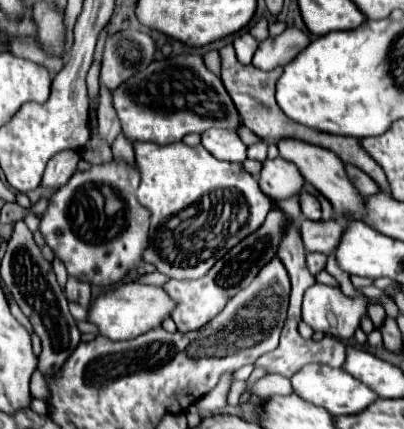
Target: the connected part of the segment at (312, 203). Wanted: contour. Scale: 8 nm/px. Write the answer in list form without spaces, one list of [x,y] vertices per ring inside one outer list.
[[[307,191],[301,193],[301,211],[311,221],[319,221],[321,219],[321,205],[319,205],[319,201],[313,195],[309,195]]]

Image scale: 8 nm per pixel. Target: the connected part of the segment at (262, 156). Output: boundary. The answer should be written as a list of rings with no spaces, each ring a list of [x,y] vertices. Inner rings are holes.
[[[261,141],[261,143],[251,145],[251,147],[247,149],[247,157],[249,157],[249,159],[257,159],[257,161],[263,163],[263,161],[267,159],[267,143]]]

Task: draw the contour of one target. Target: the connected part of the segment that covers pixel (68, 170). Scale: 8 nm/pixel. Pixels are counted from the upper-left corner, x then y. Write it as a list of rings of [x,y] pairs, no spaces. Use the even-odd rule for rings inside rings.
[[[63,151],[63,155],[55,155],[55,159],[51,159],[51,163],[47,163],[41,185],[47,189],[63,187],[71,179],[71,175],[75,173],[79,159],[81,157],[77,151]]]

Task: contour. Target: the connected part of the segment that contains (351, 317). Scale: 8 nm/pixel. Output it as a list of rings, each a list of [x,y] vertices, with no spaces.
[[[315,283],[303,297],[303,321],[315,331],[325,331],[337,339],[351,339],[365,315],[367,297],[349,299],[339,287]]]

